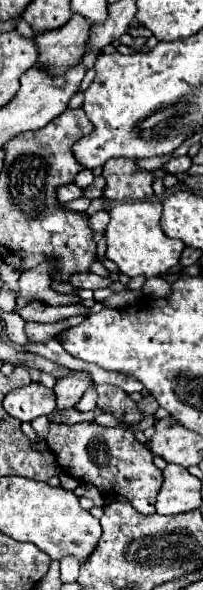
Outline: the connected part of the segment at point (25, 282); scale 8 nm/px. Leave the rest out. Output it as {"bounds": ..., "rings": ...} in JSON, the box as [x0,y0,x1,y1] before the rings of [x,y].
{"bounds":[18,263,82,305],"rings":[[[46,263],[46,265],[38,265],[30,271],[24,271],[18,281],[18,297],[22,297],[22,299],[36,297],[38,301],[42,301],[46,305],[78,305],[78,303],[82,303],[82,299],[76,295],[62,295],[50,288],[52,269],[54,269],[54,263]]]}

